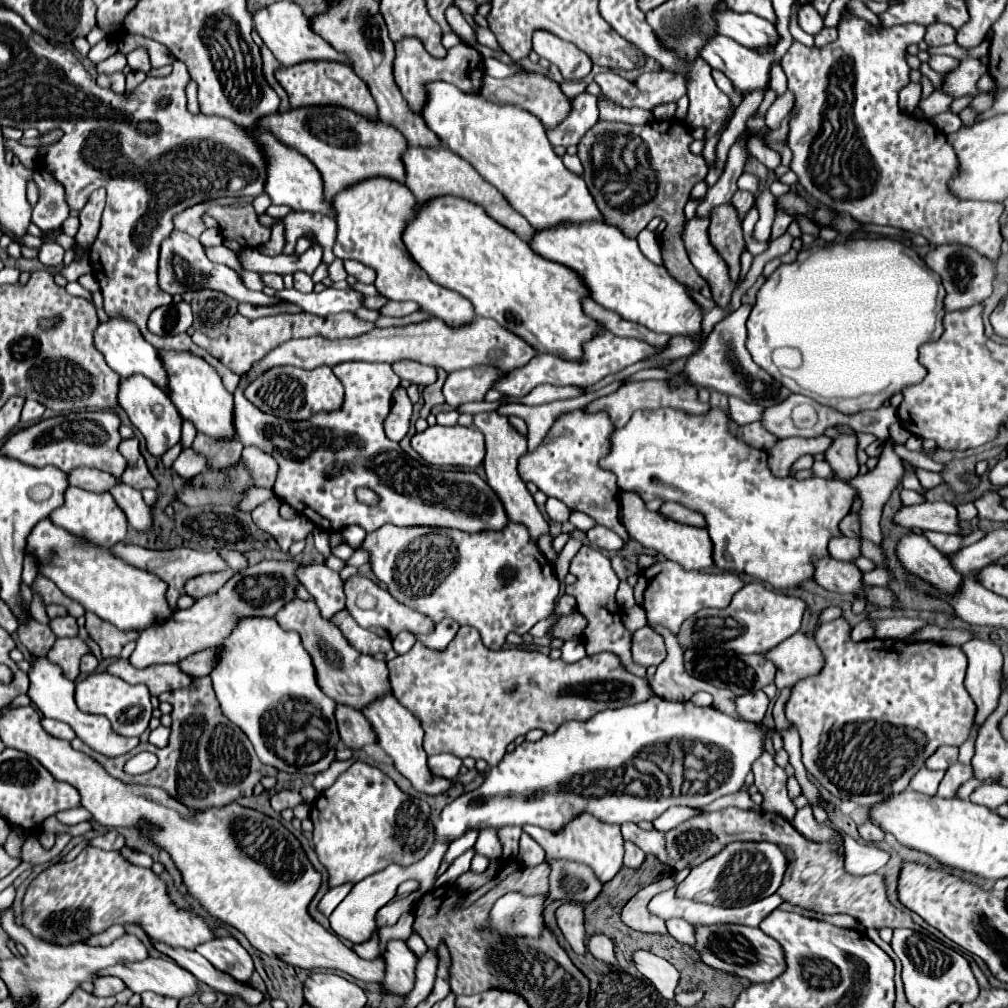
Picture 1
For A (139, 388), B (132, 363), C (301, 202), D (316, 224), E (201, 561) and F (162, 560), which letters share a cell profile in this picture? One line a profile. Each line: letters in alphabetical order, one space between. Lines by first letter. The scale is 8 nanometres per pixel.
A
B
C
D
E F

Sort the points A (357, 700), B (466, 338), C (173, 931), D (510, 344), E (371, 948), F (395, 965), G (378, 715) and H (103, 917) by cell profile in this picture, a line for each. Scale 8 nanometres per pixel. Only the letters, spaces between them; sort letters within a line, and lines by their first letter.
A
B D
C H
E
F
G

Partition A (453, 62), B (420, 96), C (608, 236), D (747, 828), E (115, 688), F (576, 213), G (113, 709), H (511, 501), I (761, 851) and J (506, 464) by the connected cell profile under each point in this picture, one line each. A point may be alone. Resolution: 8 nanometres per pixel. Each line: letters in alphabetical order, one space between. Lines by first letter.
A B
C
D
E G
F
H J
I

